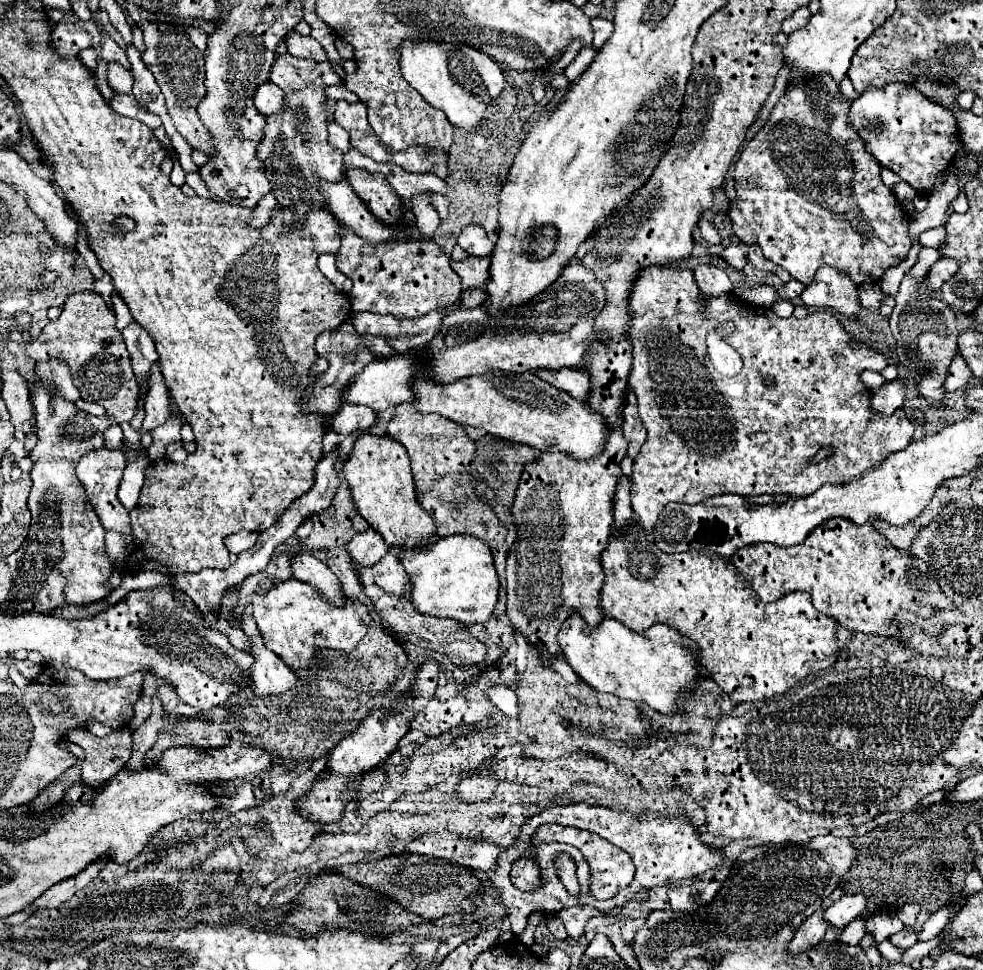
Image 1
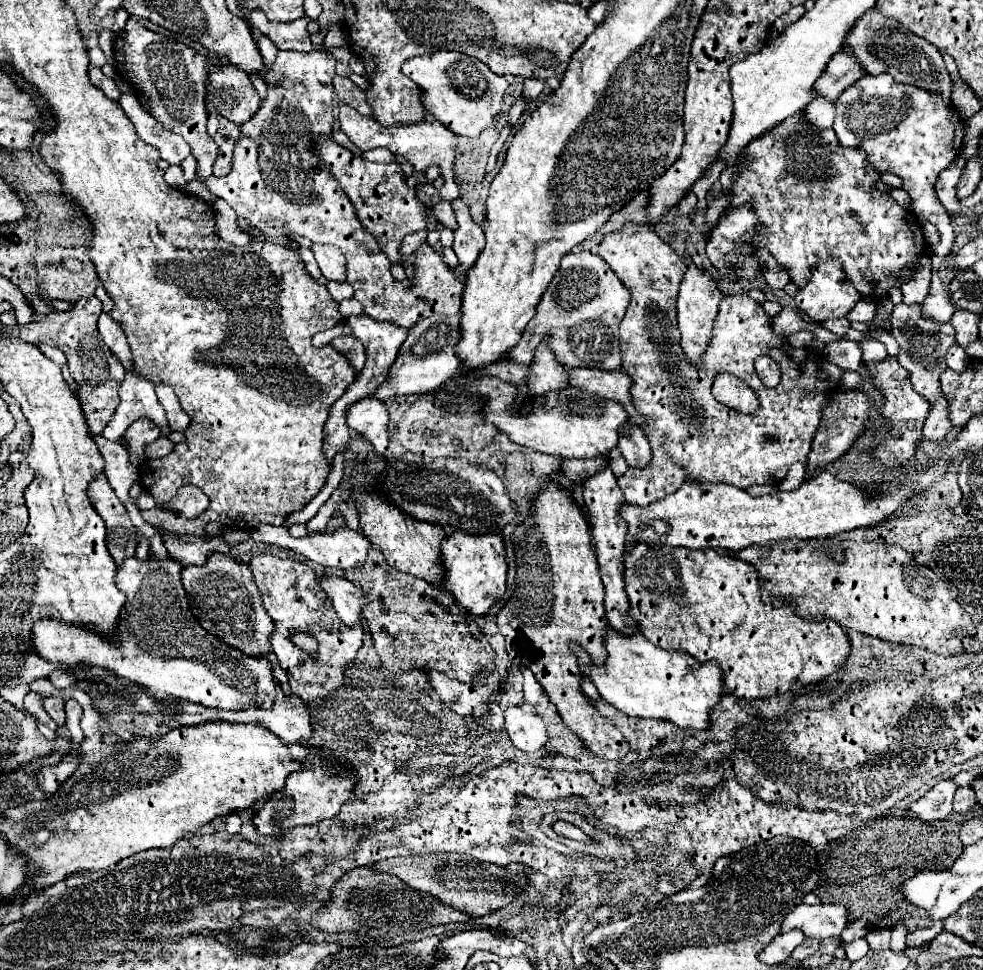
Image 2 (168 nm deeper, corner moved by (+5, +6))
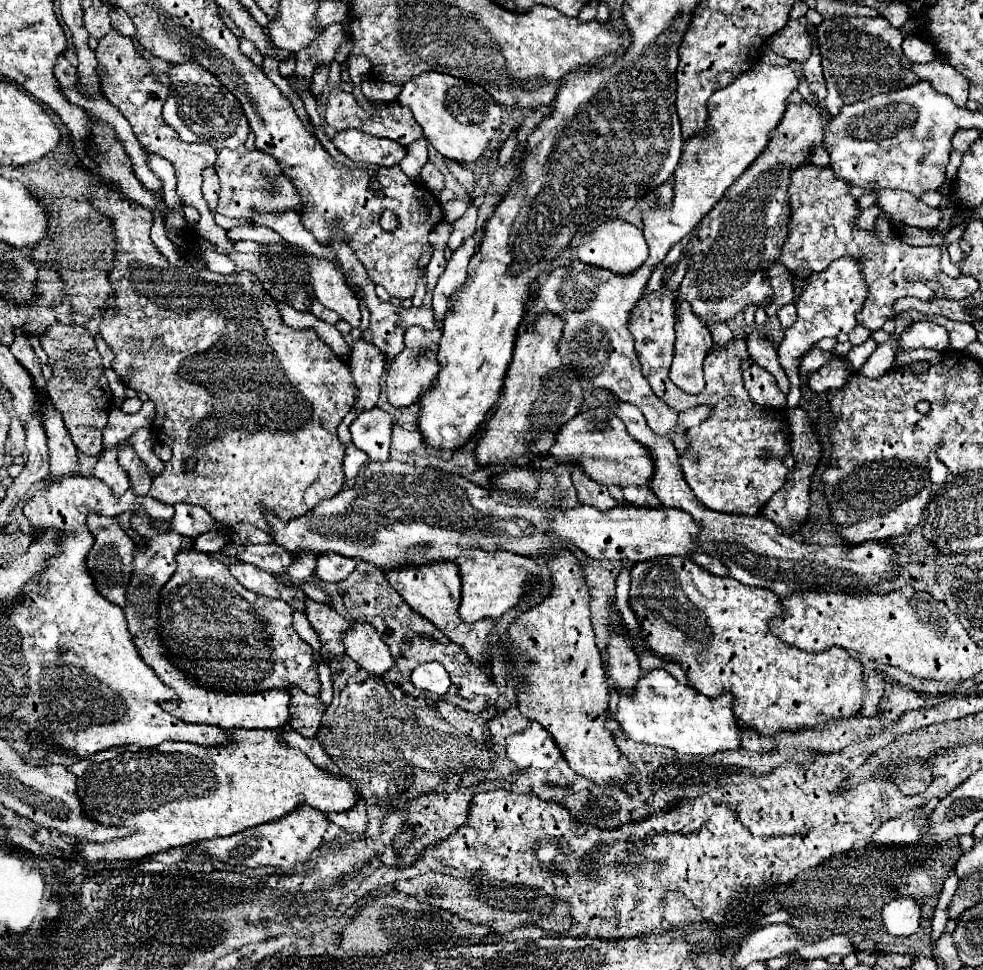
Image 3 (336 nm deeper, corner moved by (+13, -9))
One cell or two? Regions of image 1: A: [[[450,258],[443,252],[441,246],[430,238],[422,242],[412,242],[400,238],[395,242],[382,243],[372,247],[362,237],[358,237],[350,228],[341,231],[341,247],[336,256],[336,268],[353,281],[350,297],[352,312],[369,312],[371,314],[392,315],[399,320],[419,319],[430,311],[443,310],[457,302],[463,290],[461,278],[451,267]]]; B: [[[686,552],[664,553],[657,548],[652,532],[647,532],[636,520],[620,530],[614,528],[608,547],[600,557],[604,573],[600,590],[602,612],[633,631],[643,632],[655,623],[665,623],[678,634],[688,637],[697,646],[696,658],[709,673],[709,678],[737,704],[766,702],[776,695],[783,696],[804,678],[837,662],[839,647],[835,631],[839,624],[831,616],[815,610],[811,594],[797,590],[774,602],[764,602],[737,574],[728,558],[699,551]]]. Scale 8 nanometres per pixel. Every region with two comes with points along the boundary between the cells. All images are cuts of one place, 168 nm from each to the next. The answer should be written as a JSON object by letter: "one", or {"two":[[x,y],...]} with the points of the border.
{"A":"one","B":"one"}

